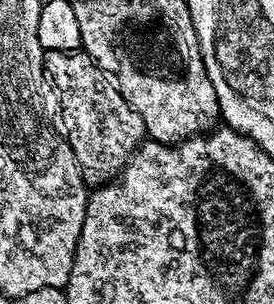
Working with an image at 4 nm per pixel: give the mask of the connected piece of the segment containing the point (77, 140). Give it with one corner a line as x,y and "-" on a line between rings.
49,50
43,55
46,77
55,85
55,94
59,97
59,118
63,121
62,133
71,145
73,156
79,165
79,171
88,187
106,186
108,182
119,177
120,170
127,164
127,159
135,153
144,141
145,131
141,116
129,108
129,104
121,96
118,86
95,63
88,54
68,52
66,50

